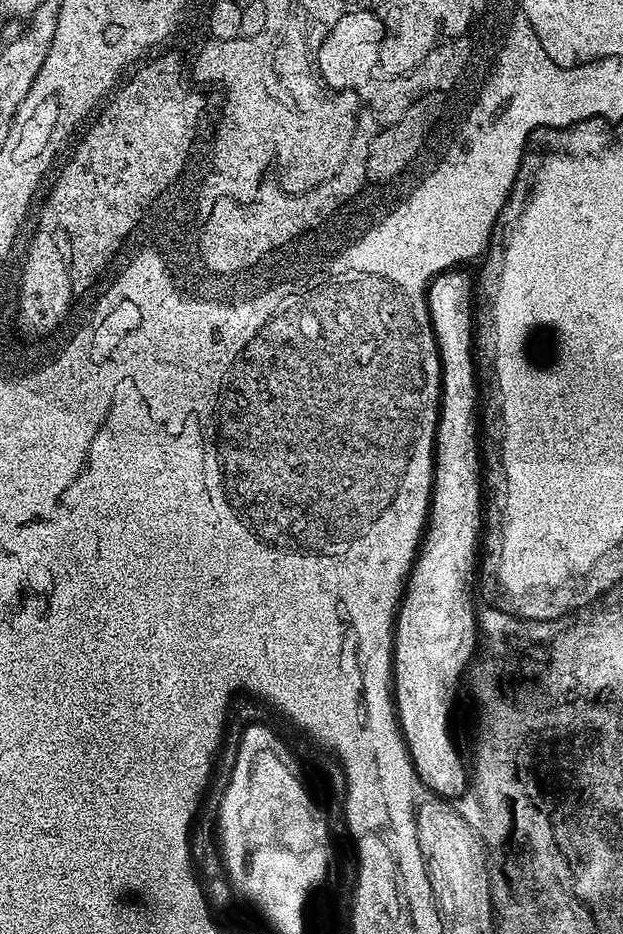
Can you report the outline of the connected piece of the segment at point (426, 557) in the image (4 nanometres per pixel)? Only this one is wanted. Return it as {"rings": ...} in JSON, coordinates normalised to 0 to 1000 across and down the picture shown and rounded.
{"rings":[[[721,289],[708,291],[695,299],[690,305],[690,337],[693,339],[693,353],[700,358],[700,366],[706,374],[706,397],[709,399],[709,427],[703,442],[703,496],[693,507],[693,534],[687,546],[684,564],[677,570],[677,581],[673,584],[661,611],[652,618],[645,630],[645,641],[639,647],[639,654],[632,660],[632,697],[629,699],[628,718],[632,721],[632,762],[639,768],[639,778],[648,788],[648,796],[655,798],[657,810],[665,815],[669,832],[677,833],[677,839],[685,847],[705,850],[716,854],[732,844],[745,840],[745,815],[740,806],[732,806],[727,793],[719,787],[719,766],[722,764],[722,747],[726,746],[726,728],[738,721],[738,714],[748,713],[751,694],[761,687],[761,665],[758,655],[751,655],[751,620],[761,619],[761,585],[770,576],[770,556],[764,552],[764,480],[761,478],[761,456],[758,450],[758,423],[767,419],[766,393],[761,391],[761,300],[754,294],[738,291],[745,289]]]}

